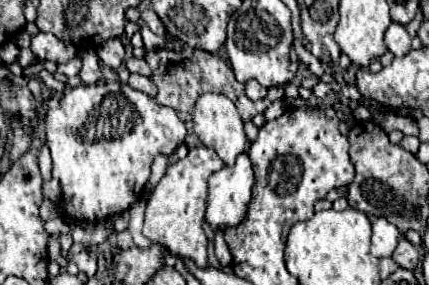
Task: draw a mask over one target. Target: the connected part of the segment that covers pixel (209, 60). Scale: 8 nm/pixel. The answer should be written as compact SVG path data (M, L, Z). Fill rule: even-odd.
M180 43L180 49L166 49L166 47L158 47L158 49L146 49L144 59L148 61L148 65L152 67L152 81L158 85L158 95L156 101L160 105L172 107L176 111L186 111L186 113L194 113L194 103L200 95L204 93L222 93L226 95L230 101L234 101L236 109L240 111L244 121L250 121L256 113L264 113L266 107L270 105L268 99L262 101L250 101L244 93L244 85L236 81L232 67L220 59L218 55L212 55L208 51L202 49L192 49L186 43Z

